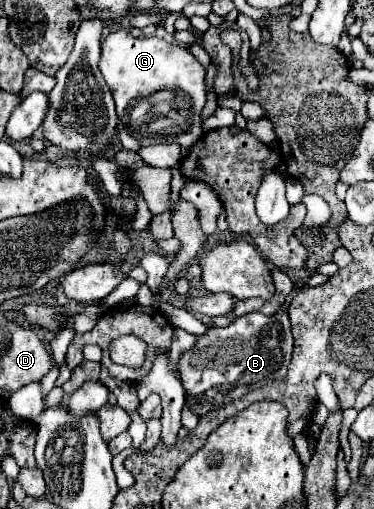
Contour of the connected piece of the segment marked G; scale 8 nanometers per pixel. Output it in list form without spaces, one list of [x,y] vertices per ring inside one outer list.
[[[115,30],[111,32],[103,46],[101,46],[101,60],[99,70],[103,72],[103,78],[107,86],[113,92],[117,116],[125,124],[127,132],[141,144],[159,144],[159,142],[177,142],[183,148],[191,148],[203,134],[203,122],[201,122],[201,110],[207,102],[207,90],[205,90],[205,68],[203,64],[183,46],[173,46],[157,36],[149,38],[135,38],[127,30]]]

